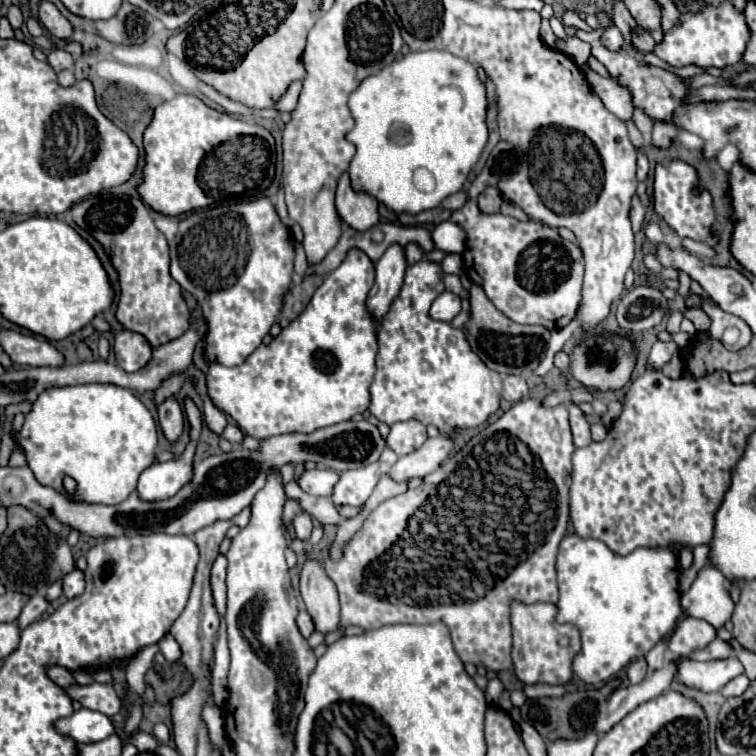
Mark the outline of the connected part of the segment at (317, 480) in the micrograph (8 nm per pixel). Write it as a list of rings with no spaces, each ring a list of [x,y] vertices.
[[[310,469],[310,471],[304,471],[298,485],[310,495],[330,497],[338,479],[340,479],[338,473],[332,469]]]

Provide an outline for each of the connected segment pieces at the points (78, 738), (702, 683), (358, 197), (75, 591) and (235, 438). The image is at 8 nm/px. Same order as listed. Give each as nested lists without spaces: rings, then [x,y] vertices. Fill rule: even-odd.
[[[86,707],[58,719],[54,727],[60,735],[72,737],[76,743],[96,743],[114,733],[114,727],[106,715]]]
[[[738,657],[716,659],[716,661],[692,661],[692,659],[676,659],[678,663],[678,681],[688,687],[702,689],[706,693],[720,691],[730,679],[744,673]]]
[[[344,171],[340,181],[338,181],[338,191],[336,191],[336,209],[342,217],[342,221],[356,231],[368,231],[374,227],[380,219],[378,215],[378,201],[364,193],[364,191],[354,191],[348,173]]]
[[[74,569],[68,575],[64,575],[64,595],[68,599],[74,599],[82,591],[84,591],[84,573],[80,569]]]
[[[233,422],[228,423],[228,427],[224,429],[222,437],[224,437],[224,439],[228,439],[230,443],[242,443],[242,439],[244,439],[244,435],[242,435],[240,427]]]

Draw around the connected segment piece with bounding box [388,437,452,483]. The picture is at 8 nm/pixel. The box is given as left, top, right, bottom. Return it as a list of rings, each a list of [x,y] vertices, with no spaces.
[[[434,437],[434,439],[426,439],[426,443],[400,457],[392,469],[388,471],[392,481],[410,481],[414,477],[424,479],[426,475],[430,475],[432,471],[436,471],[446,459],[448,453],[452,451],[452,439],[450,437]]]

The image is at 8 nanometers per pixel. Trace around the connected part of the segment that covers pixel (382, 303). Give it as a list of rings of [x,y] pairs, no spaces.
[[[398,243],[390,245],[386,253],[376,261],[376,283],[368,293],[368,311],[376,317],[376,321],[386,315],[394,295],[398,295],[406,267],[404,247]]]

